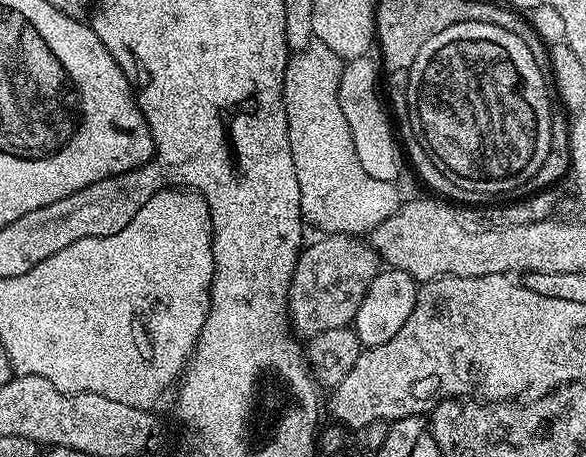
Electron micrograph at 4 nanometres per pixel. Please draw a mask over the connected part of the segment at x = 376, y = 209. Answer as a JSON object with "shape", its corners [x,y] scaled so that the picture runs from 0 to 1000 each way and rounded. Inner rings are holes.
{"shape":[[[539,85],[529,90],[522,107],[502,114],[486,149],[486,249],[497,313],[497,348],[503,348],[503,392],[510,392],[510,444],[514,470],[538,499],[556,510],[592,510],[623,514],[630,503],[647,497],[654,479],[674,470],[688,444],[688,431],[677,425],[677,405],[654,392],[633,392],[626,374],[613,359],[613,339],[606,339],[606,313],[599,304],[599,278],[592,278],[592,252],[578,234],[578,182],[582,179],[584,125]]]}

